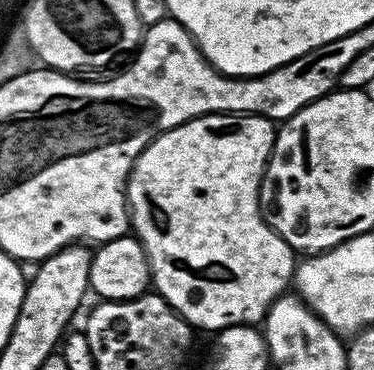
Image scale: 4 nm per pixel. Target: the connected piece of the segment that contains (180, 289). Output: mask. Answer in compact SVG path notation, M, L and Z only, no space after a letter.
M208 114L196 116L194 120L186 120L175 128L160 132L153 140L144 146L143 151L135 157L126 173L127 178L127 211L129 224L141 242L151 267L151 284L154 291L162 296L170 308L182 316L192 329L204 328L210 334L218 334L225 328L232 328L234 324L255 326L266 317L268 308L274 300L279 299L288 291L289 285L297 275L297 253L273 231L268 217L259 213L259 183L264 183L267 171L267 161L275 147L275 134L277 128L272 121L263 116L250 114Z

